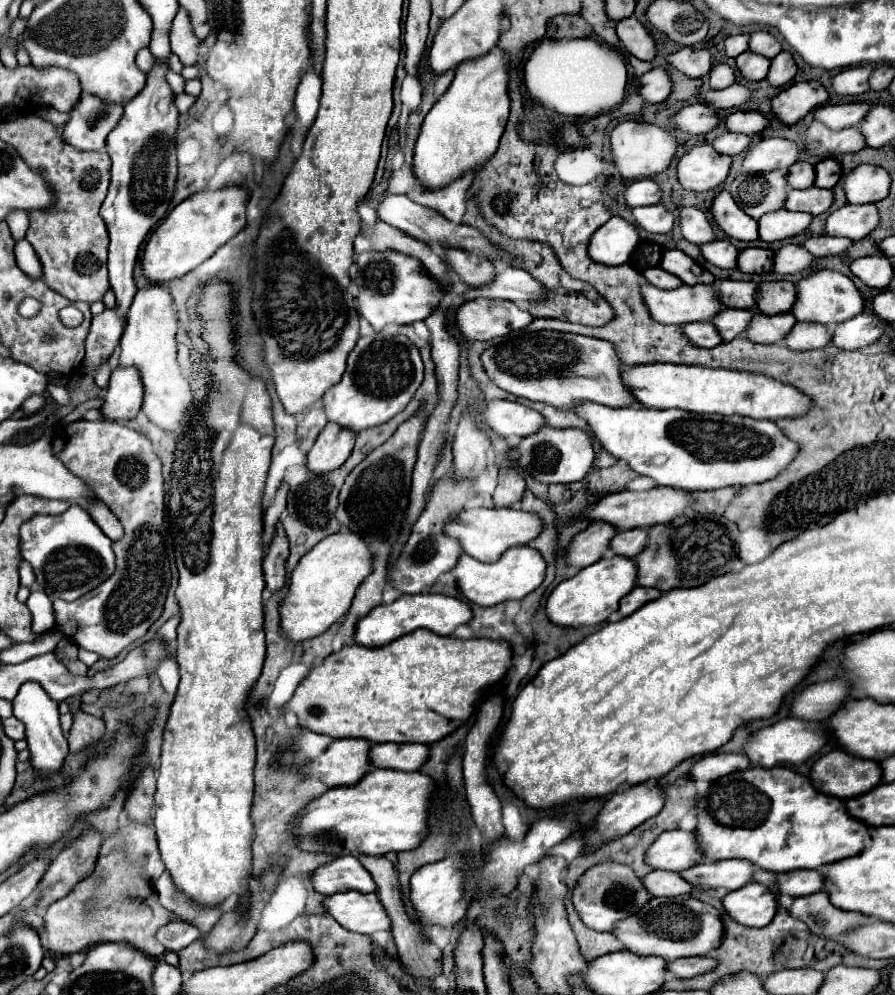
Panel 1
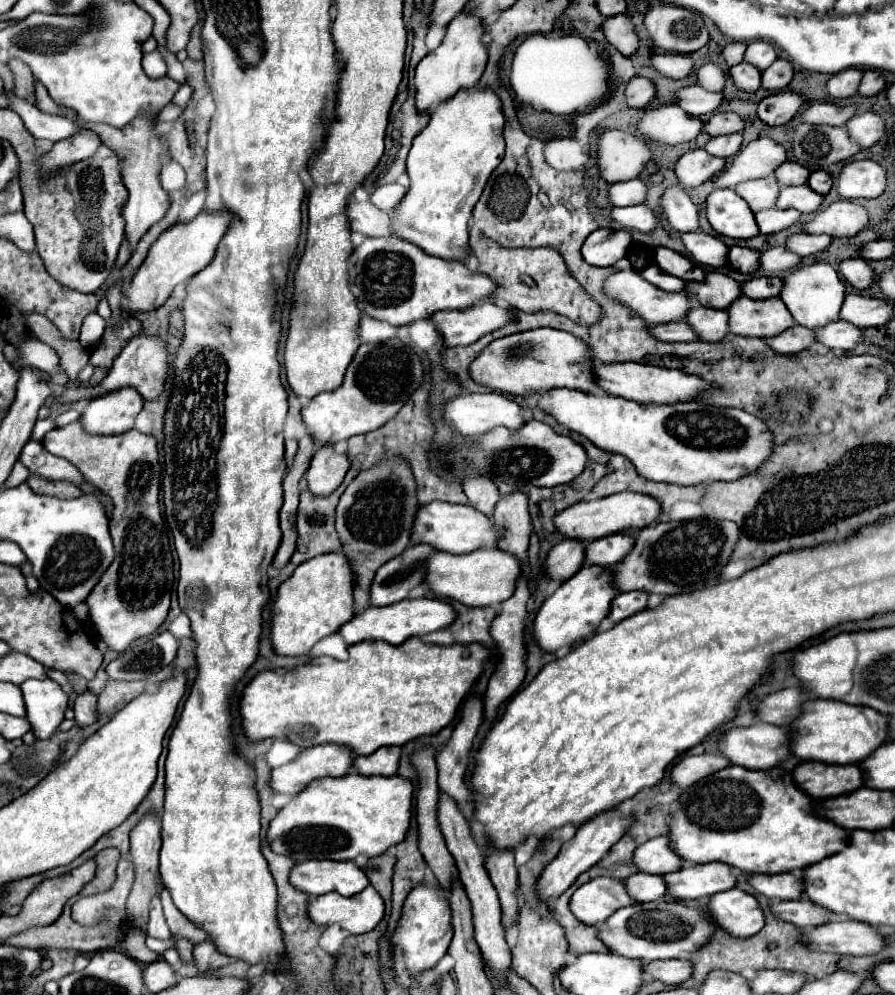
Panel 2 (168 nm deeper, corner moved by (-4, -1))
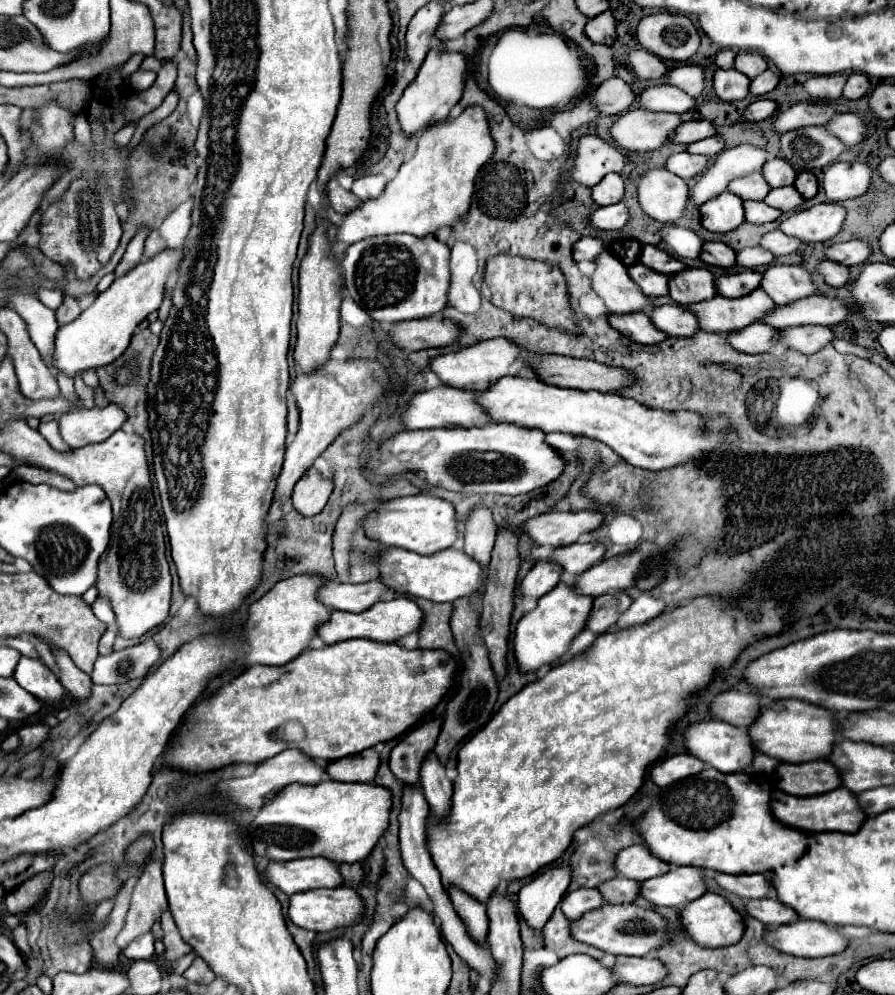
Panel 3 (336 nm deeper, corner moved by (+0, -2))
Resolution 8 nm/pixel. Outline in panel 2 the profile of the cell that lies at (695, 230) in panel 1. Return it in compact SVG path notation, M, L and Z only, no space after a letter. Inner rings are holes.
M668 187L662 197L660 197L660 205L664 209L664 215L668 219L668 223L684 233L684 231L698 231L698 209L696 205L690 201L688 193L682 187Z

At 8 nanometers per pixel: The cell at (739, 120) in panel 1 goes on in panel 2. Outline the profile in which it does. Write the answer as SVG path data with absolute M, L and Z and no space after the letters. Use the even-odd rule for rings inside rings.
M714 113L702 127L702 131L706 131L710 137L718 137L718 135L730 135L730 133L738 133L742 131L744 121L736 115L736 113Z

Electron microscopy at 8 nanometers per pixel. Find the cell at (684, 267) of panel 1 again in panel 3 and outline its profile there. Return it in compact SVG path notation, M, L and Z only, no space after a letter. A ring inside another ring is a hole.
M644 246L642 254L640 254L640 262L660 274L666 274L666 276L672 276L686 268L680 260L672 258L670 254L666 254L664 250L660 250L656 246Z

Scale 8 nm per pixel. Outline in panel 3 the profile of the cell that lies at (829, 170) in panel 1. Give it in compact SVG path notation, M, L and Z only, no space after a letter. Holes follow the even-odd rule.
M802 172L802 174L798 174L794 186L796 186L796 190L798 190L804 198L814 198L816 192L818 192L818 180L816 180L816 176L814 176L812 172Z

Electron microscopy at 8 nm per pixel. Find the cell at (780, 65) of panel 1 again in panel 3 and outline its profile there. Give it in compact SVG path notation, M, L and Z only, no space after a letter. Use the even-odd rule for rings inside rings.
M766 70L762 72L760 76L756 76L750 84L750 94L754 96L764 96L768 92L772 92L774 88L778 86L778 76L772 72L772 70Z

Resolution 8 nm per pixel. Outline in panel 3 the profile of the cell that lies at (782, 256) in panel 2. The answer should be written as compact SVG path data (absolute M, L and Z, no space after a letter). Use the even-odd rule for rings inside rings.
M744 248L736 254L736 262L748 270L760 268L760 266L768 266L774 262L776 256L772 256L772 252L764 250L764 248Z

